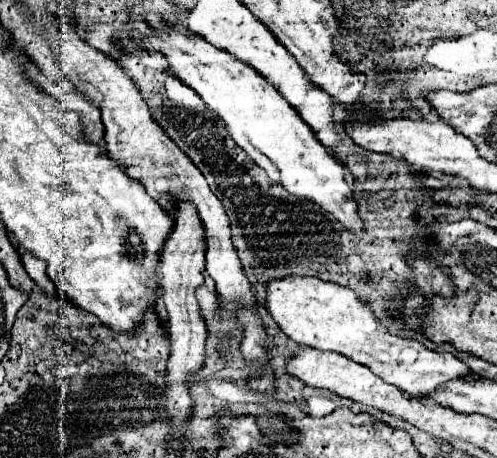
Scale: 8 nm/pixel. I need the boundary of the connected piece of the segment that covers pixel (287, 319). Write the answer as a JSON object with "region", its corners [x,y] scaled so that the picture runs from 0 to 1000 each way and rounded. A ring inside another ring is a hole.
{"region":[[[612,603],[551,611],[539,616],[535,672],[543,677],[567,725],[592,747],[640,764],[668,764],[712,790],[728,790],[753,817],[761,817],[777,834],[789,834],[825,869],[865,869],[877,847],[918,825],[966,830],[966,821],[954,817],[913,773],[865,764],[837,738],[785,729],[757,694],[744,659],[684,620],[664,620],[640,607]]]}

